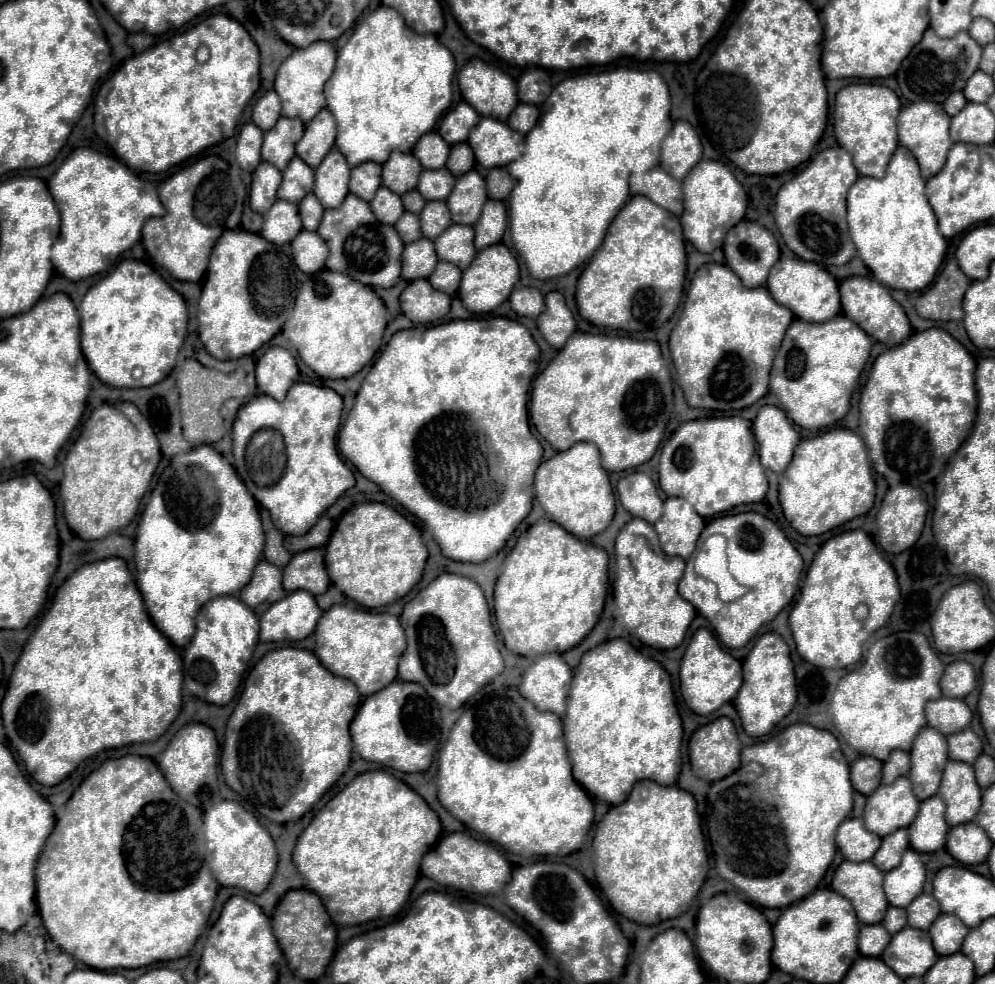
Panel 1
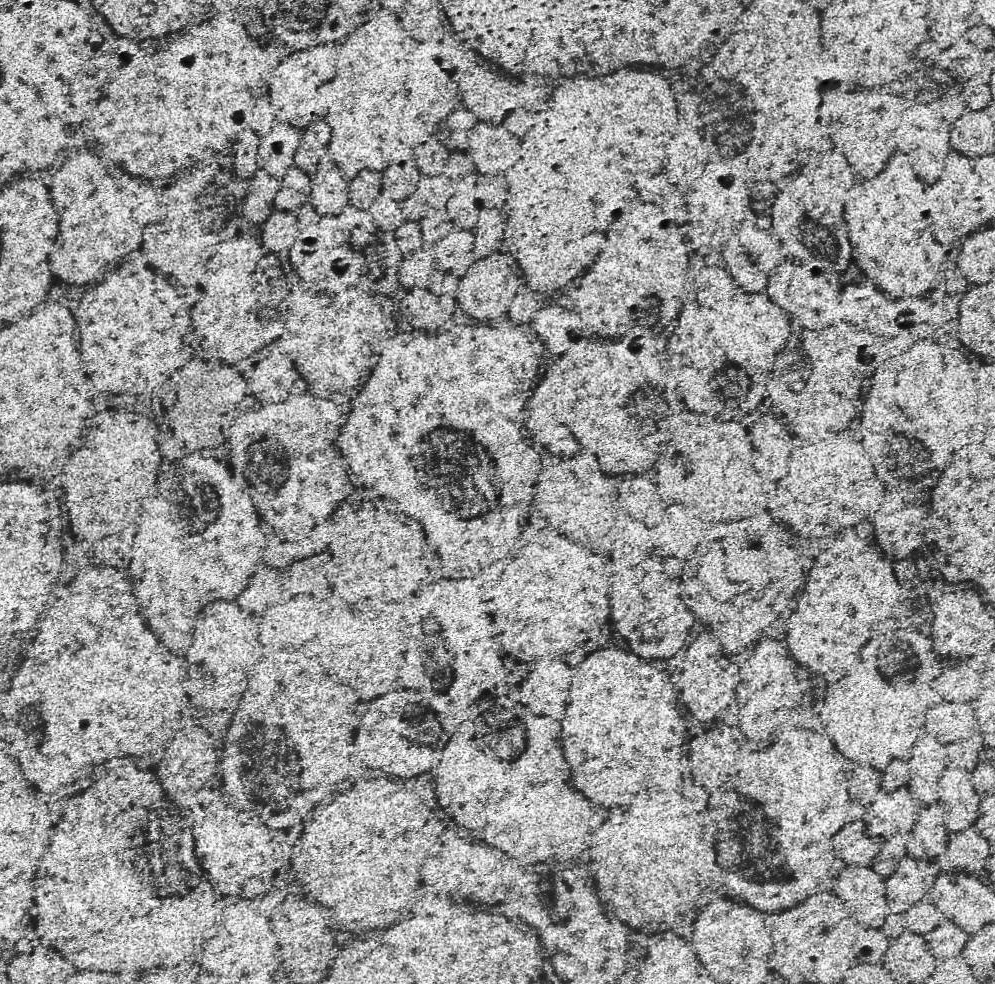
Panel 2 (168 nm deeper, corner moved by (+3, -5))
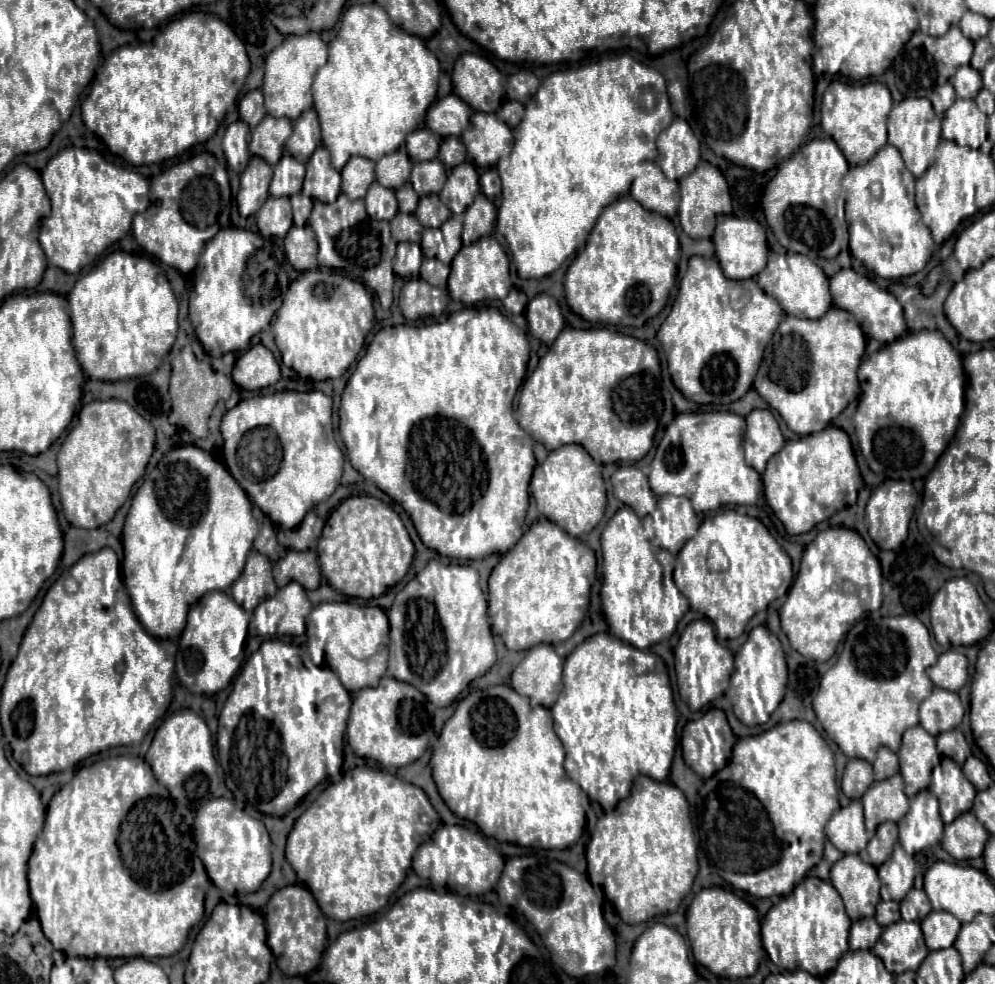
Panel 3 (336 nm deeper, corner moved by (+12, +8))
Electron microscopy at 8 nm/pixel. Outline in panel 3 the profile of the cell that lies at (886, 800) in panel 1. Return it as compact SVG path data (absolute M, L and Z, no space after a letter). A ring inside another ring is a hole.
M896 773L884 781L874 781L862 797L866 829L872 837L876 827L886 821L900 821L908 813L908 797L904 793L902 775Z

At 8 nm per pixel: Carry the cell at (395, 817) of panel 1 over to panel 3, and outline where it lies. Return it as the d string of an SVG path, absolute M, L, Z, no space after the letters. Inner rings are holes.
M356 767L348 779L326 787L296 819L294 829L288 835L286 859L330 919L348 921L366 917L388 903L390 895L406 879L414 851L434 833L438 825L440 819L420 787L414 787L412 783L406 783L400 777L380 769Z

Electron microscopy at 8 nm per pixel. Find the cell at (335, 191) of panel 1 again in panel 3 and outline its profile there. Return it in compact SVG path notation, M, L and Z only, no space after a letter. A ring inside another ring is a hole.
M318 147L306 163L306 179L302 193L322 203L336 201L340 193L340 173L332 167L326 147Z

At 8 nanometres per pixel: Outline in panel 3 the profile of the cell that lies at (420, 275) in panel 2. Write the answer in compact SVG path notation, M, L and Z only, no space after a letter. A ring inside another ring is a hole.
M398 243L394 271L400 277L418 277L422 263L422 249L418 243Z

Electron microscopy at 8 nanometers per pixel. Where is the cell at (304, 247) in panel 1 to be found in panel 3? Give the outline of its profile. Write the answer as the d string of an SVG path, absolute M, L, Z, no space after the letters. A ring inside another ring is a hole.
M308 225L292 227L292 231L288 231L288 235L284 237L284 251L286 251L286 257L292 267L296 267L300 271L314 269L316 267L316 235L314 235L314 231Z

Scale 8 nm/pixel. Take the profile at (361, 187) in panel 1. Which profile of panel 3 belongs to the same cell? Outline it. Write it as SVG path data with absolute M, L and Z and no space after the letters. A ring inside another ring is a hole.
M352 157L342 169L342 191L350 199L362 199L374 181L374 161L366 157Z

